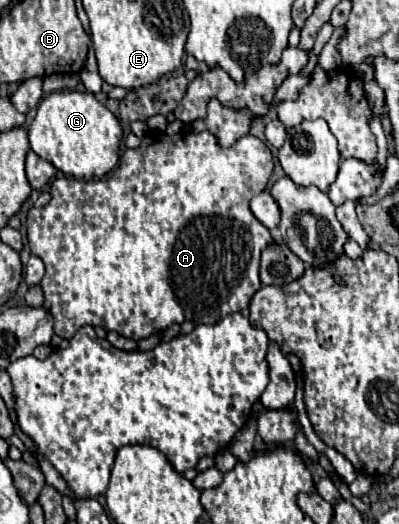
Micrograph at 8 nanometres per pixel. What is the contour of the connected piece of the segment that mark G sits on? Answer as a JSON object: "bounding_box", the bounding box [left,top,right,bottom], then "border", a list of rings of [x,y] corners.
{"bounding_box":[29,91,123,179],"border":[[[89,91],[49,93],[41,101],[37,117],[29,127],[31,149],[41,159],[53,163],[59,171],[73,175],[75,179],[93,179],[109,173],[119,161],[121,137],[123,131],[117,117]]]}

